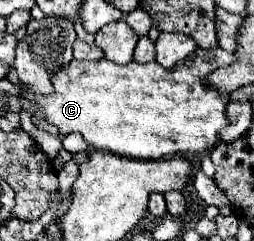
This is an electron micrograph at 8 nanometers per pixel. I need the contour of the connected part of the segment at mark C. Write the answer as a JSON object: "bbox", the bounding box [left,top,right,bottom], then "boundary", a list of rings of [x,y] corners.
{"bbox":[21,49,235,159],"boundary":[[[223,49],[191,53],[191,57],[179,61],[179,65],[175,65],[173,69],[163,69],[159,63],[131,61],[127,65],[117,65],[107,59],[93,61],[93,63],[73,59],[63,71],[51,77],[55,93],[39,97],[29,93],[21,85],[21,95],[25,99],[33,99],[41,107],[45,119],[53,123],[61,135],[79,131],[93,149],[101,149],[101,151],[109,151],[109,153],[133,157],[133,159],[163,159],[163,157],[187,153],[187,151],[203,153],[213,149],[221,141],[219,133],[229,125],[229,117],[227,117],[229,93],[221,93],[213,85],[207,85],[207,77],[217,67],[231,65],[233,61],[235,57],[225,53]]]}

